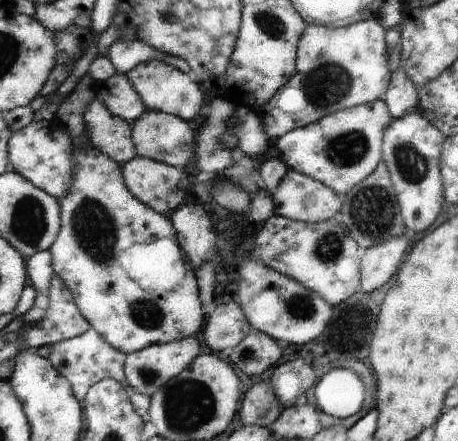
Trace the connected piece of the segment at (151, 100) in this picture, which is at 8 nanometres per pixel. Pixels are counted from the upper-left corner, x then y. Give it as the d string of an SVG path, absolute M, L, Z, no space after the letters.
M148 62L140 64L136 70L132 70L128 76L132 76L132 82L136 84L138 94L144 98L146 108L152 110L164 110L174 116L182 116L184 120L192 124L200 124L204 120L202 112L206 106L206 98L202 92L202 86L194 80L194 76L188 76L186 72L180 72L178 68L164 64L164 62Z

